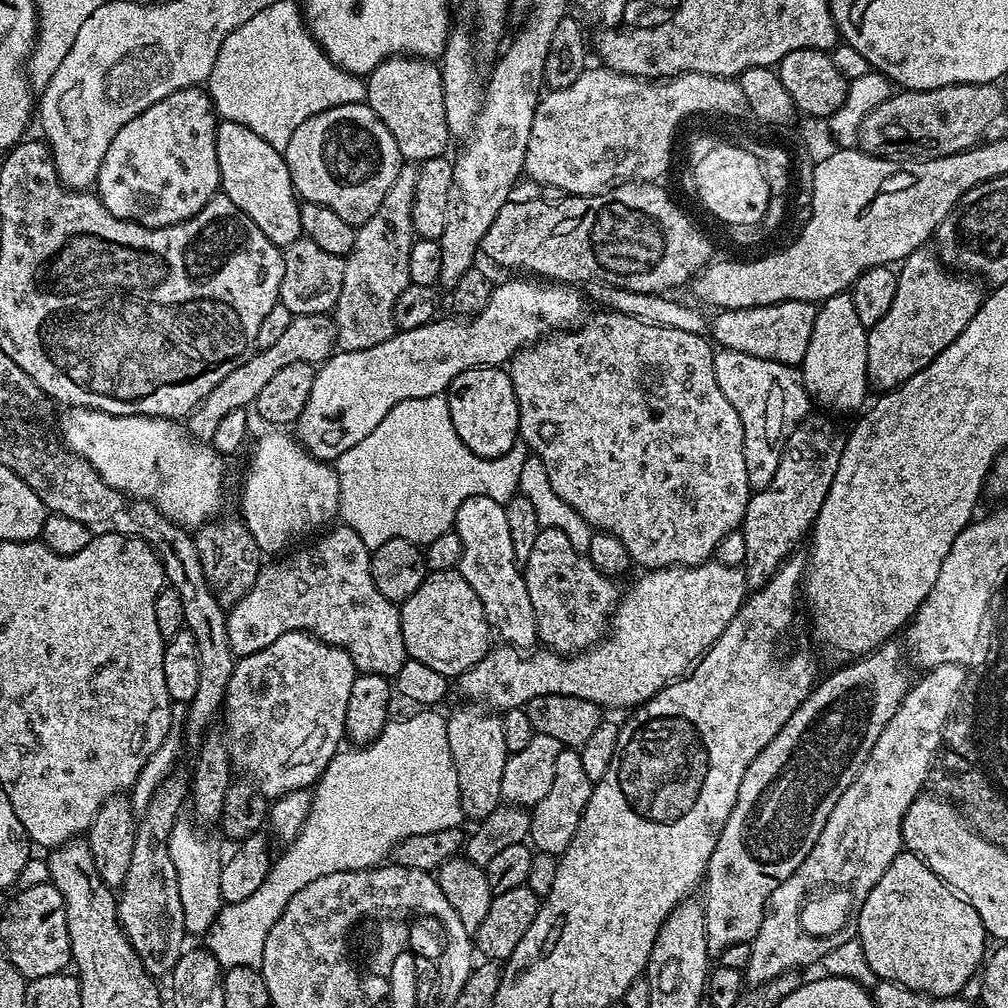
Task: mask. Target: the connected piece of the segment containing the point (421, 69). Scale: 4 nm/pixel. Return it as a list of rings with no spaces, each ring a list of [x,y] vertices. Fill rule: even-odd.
[[[391,56],[388,60],[383,60],[366,77],[366,103],[374,110],[374,114],[378,114],[382,126],[386,126],[390,134],[394,134],[394,142],[398,142],[398,150],[405,161],[423,162],[430,158],[438,158],[449,151],[446,98],[439,63],[418,56]]]

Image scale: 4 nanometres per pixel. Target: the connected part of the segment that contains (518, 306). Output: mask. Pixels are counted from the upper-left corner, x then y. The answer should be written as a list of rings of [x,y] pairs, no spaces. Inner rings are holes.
[[[540,278],[526,279],[530,280],[508,280],[505,284],[497,283],[490,294],[490,302],[486,302],[484,309],[476,313],[475,316],[451,318],[452,320],[437,318],[432,323],[426,326],[418,326],[414,330],[406,330],[405,332],[397,330],[392,333],[390,338],[386,338],[386,342],[378,342],[378,346],[370,346],[366,350],[337,351],[335,354],[329,356],[316,369],[314,390],[310,390],[310,398],[306,402],[306,406],[302,410],[299,421],[294,428],[295,435],[298,437],[300,443],[303,444],[305,450],[316,460],[334,462],[339,456],[346,454],[346,450],[350,450],[350,446],[358,446],[358,442],[362,442],[362,438],[366,438],[366,434],[370,434],[370,430],[374,430],[374,426],[378,426],[378,422],[382,422],[382,418],[386,418],[386,414],[390,414],[390,410],[394,410],[394,406],[398,406],[402,402],[413,400],[414,398],[430,398],[431,396],[439,396],[447,393],[450,382],[454,382],[454,378],[458,378],[458,374],[462,374],[471,368],[494,368],[507,365],[520,349],[527,348],[528,345],[535,344],[538,340],[543,340],[549,333],[562,332],[581,323],[582,317],[585,315],[584,304],[586,305],[586,300],[575,287],[559,282],[545,282]]]

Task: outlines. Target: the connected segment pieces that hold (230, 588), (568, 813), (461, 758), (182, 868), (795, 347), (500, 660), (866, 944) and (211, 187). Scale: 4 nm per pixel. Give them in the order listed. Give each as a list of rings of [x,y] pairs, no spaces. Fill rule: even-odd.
[[[224,514],[219,518],[213,518],[194,532],[196,549],[202,558],[206,582],[214,598],[226,610],[237,604],[251,590],[262,567],[262,553],[256,539],[250,534],[243,519],[233,516]]]
[[[561,747],[558,763],[554,766],[554,782],[550,785],[546,798],[542,798],[542,802],[538,802],[530,812],[530,844],[536,852],[545,852],[557,858],[563,856],[578,830],[578,822],[582,822],[586,802],[590,802],[593,783],[593,780],[586,778],[586,769],[582,767],[579,751]]]
[[[464,706],[447,713],[446,738],[450,738],[450,754],[458,774],[458,798],[469,821],[487,818],[502,803],[502,770],[506,770],[509,750],[502,735],[500,716],[480,706]]]
[[[177,822],[168,839],[170,858],[174,858],[174,866],[178,870],[178,890],[182,894],[184,931],[188,934],[204,932],[211,926],[212,919],[216,916],[216,904],[218,905],[220,900],[220,869],[222,867],[221,857],[216,857],[211,842],[203,840],[196,833],[197,825],[192,824]]]
[[[783,300],[780,304],[767,304],[753,308],[726,308],[715,313],[710,320],[710,336],[720,348],[738,350],[754,358],[766,358],[779,364],[800,366],[806,358],[806,350],[813,333],[817,305],[811,300]]]
[[[714,558],[704,564],[697,564],[695,568],[657,568],[645,571],[643,575],[633,586],[632,593],[629,596],[627,593],[617,604],[606,638],[601,639],[600,643],[587,648],[585,652],[576,653],[575,656],[561,656],[559,652],[547,650],[532,650],[525,654],[519,648],[493,647],[458,678],[460,692],[468,699],[465,701],[487,706],[492,710],[507,710],[523,708],[530,702],[530,698],[538,698],[542,694],[562,694],[570,698],[586,698],[586,702],[599,704],[604,710],[635,710],[667,684],[687,675],[709,646],[722,638],[722,630],[730,626],[734,614],[738,614],[750,595],[743,567],[726,566]]]
[[[901,850],[886,866],[882,878],[866,894],[862,910],[856,917],[858,939],[865,951],[866,962],[876,975],[877,981],[889,980],[906,986],[915,992],[925,992],[927,996],[960,996],[963,988],[981,971],[986,959],[984,940],[986,933],[978,910],[970,906],[958,892],[944,884],[934,870],[930,870],[913,852]]]
[[[203,87],[183,88],[162,98],[162,102],[154,102],[154,106],[142,110],[138,118],[130,118],[130,122],[114,134],[114,142],[110,142],[110,150],[106,150],[106,158],[102,158],[102,166],[98,170],[95,195],[99,196],[106,210],[114,214],[114,218],[132,220],[147,228],[161,228],[190,219],[220,192],[217,123],[216,108]]]

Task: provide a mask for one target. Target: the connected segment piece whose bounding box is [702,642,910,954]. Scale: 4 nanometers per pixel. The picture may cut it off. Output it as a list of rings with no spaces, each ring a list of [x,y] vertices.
[[[889,642],[880,645],[879,648],[858,660],[837,667],[840,668],[837,672],[830,673],[825,680],[823,677],[817,683],[812,693],[798,706],[798,710],[794,710],[790,722],[786,722],[786,726],[782,726],[782,730],[778,730],[778,734],[771,742],[756,755],[754,762],[750,762],[746,774],[742,778],[742,786],[738,786],[738,798],[734,802],[734,810],[718,838],[718,846],[714,846],[714,854],[708,860],[706,873],[708,897],[703,897],[702,903],[706,918],[706,942],[709,953],[718,954],[722,950],[726,950],[726,946],[749,943],[758,934],[764,921],[764,913],[770,894],[774,894],[774,890],[778,890],[778,886],[782,886],[782,882],[786,882],[786,878],[790,878],[790,874],[794,874],[794,870],[798,870],[798,866],[802,866],[806,854],[810,854],[810,850],[814,850],[814,842],[818,842],[818,834],[822,834],[822,830],[826,826],[826,818],[830,818],[830,810],[834,810],[834,806],[838,806],[838,798],[842,798],[842,794],[846,794],[850,782],[854,782],[854,778],[858,778],[866,758],[870,758],[870,750],[874,750],[874,742],[878,742],[878,734],[882,734],[882,730],[886,730],[886,722],[890,722],[890,718],[894,718],[898,706],[908,695],[910,679],[908,680],[908,672],[904,669],[904,664],[906,665],[905,649],[901,645],[899,648],[896,642]]]

